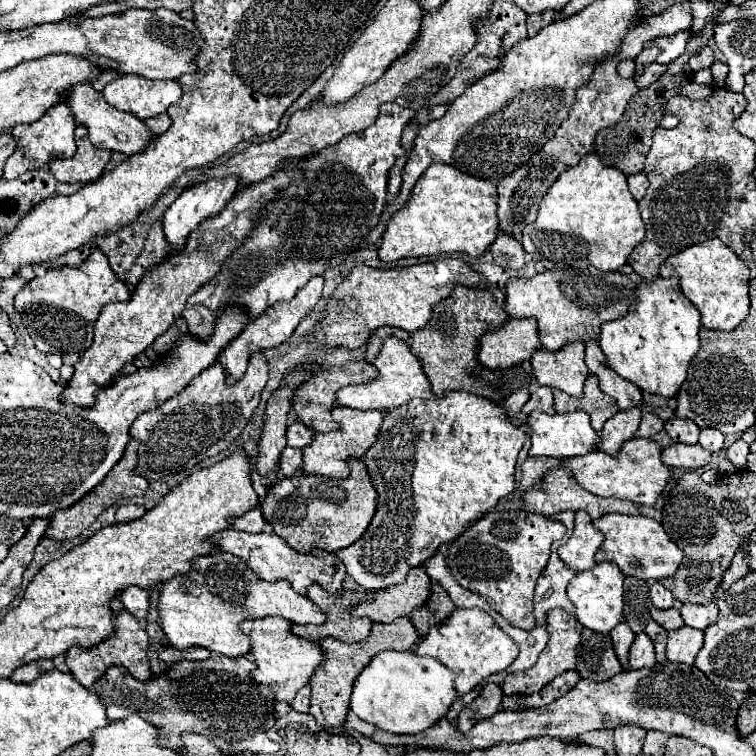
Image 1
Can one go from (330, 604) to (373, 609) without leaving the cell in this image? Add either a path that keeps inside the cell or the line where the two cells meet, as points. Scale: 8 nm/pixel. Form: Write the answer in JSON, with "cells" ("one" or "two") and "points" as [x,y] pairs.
{"cells":"two","points":[[366,591],[367,595],[370,596],[370,600],[349,607],[348,612],[354,618],[368,617],[372,622]]}

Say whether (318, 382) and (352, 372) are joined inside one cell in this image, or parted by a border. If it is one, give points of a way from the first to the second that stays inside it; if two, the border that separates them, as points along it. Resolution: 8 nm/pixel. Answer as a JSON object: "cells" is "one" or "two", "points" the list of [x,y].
{"cells":"one","points":[[326,375]]}

